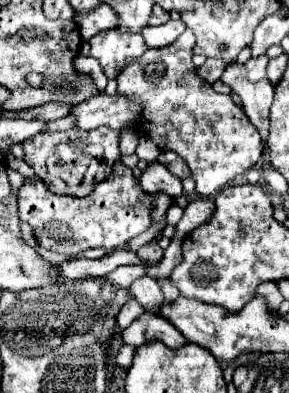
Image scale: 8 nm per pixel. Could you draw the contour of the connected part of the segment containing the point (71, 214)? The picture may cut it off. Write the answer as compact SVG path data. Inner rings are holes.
M120 162L114 166L114 172L84 198L52 194L36 176L26 178L18 192L20 220L26 220L30 226L34 226L38 244L54 252L64 252L68 256L88 248L104 248L108 252L126 248L130 238L148 230L152 222L150 208L152 196L142 190L132 170Z

